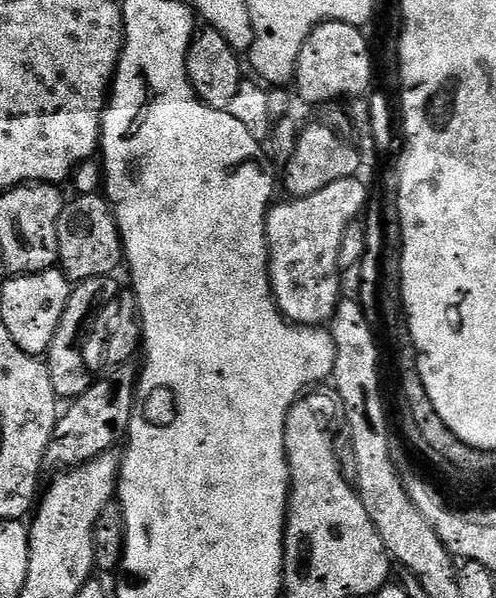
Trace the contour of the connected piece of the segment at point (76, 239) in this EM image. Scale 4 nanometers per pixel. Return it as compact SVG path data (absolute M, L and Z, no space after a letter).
M103 193L80 194L76 199L65 201L62 216L58 216L58 266L63 270L68 281L75 284L91 278L106 278L115 275L124 262L124 242L120 239L120 229L111 204Z

